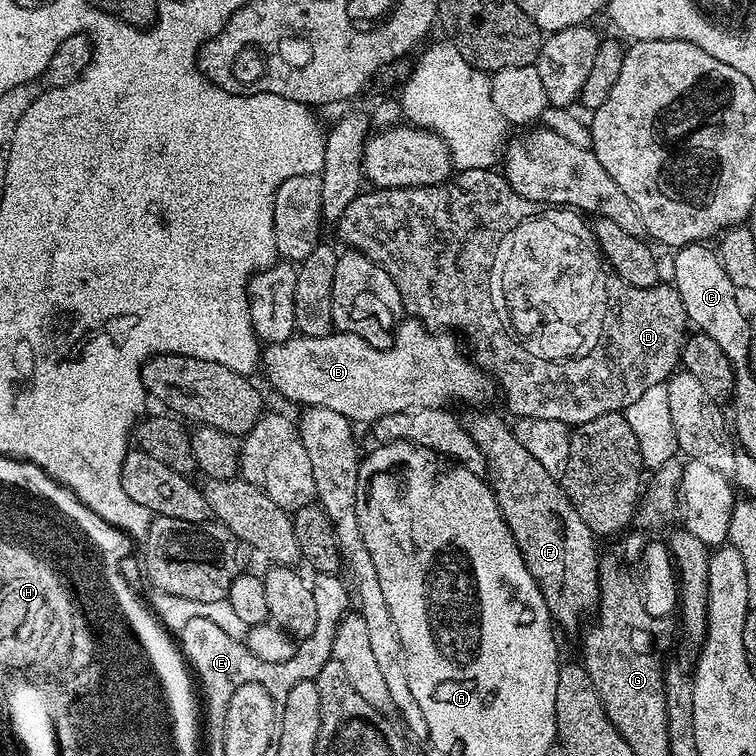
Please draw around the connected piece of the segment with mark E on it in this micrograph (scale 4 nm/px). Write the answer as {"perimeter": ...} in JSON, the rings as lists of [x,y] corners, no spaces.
{"perimeter":[[[320,574],[315,579],[312,588],[310,584],[310,599],[316,625],[312,627],[312,633],[297,643],[294,658],[286,662],[262,662],[262,658],[258,658],[248,649],[247,643],[230,638],[224,627],[218,622],[210,622],[210,618],[190,618],[180,625],[178,648],[185,661],[194,669],[194,676],[204,700],[212,696],[212,704],[220,708],[224,700],[234,698],[241,690],[251,689],[248,687],[253,684],[256,687],[253,689],[270,698],[272,713],[279,717],[284,712],[286,694],[290,694],[290,690],[298,686],[298,682],[315,680],[322,671],[322,666],[332,660],[334,634],[349,611],[345,585],[339,575]]]}

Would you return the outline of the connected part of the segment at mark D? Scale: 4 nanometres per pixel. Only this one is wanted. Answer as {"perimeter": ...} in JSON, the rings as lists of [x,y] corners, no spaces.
{"perimeter":[[[479,168],[478,170],[457,171],[455,175],[443,184],[426,186],[425,188],[372,188],[361,191],[359,196],[346,206],[346,210],[335,221],[334,228],[340,235],[340,240],[349,249],[368,256],[390,278],[394,278],[394,286],[398,286],[398,294],[402,298],[404,312],[411,319],[420,321],[426,328],[433,330],[456,330],[461,328],[470,339],[476,340],[480,336],[480,312],[484,312],[484,320],[490,327],[496,328],[501,324],[512,331],[512,344],[508,340],[496,340],[492,348],[480,348],[474,355],[475,363],[504,391],[504,404],[513,412],[516,418],[550,418],[569,426],[585,424],[590,418],[598,418],[607,412],[624,412],[650,386],[664,384],[680,364],[680,351],[684,349],[686,339],[686,319],[682,298],[671,283],[661,282],[649,288],[630,286],[625,280],[609,269],[600,246],[591,227],[584,225],[585,217],[579,211],[571,208],[550,206],[538,210],[535,216],[524,216],[526,202],[517,196],[508,181],[499,171]]]}

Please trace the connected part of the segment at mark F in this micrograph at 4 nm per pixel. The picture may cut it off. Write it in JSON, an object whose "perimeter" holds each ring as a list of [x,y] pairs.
{"perimeter":[[[468,410],[463,413],[462,423],[464,429],[470,434],[470,438],[474,438],[474,442],[482,450],[484,455],[484,463],[486,465],[486,476],[490,481],[492,493],[496,495],[498,506],[502,510],[502,518],[506,522],[506,526],[510,530],[510,534],[514,538],[514,542],[518,546],[518,550],[522,554],[522,558],[526,562],[526,570],[530,570],[530,574],[534,578],[534,582],[538,586],[538,590],[542,594],[542,598],[548,607],[548,613],[553,618],[557,625],[560,624],[564,628],[576,628],[580,623],[583,625],[595,613],[596,609],[600,606],[600,561],[602,559],[601,553],[596,553],[596,543],[598,537],[596,533],[590,530],[590,526],[586,526],[586,522],[582,522],[582,514],[578,514],[578,510],[574,510],[574,506],[570,502],[570,498],[564,493],[564,485],[555,476],[551,476],[548,471],[539,464],[538,461],[531,456],[522,446],[522,442],[518,442],[518,438],[514,438],[512,433],[512,424],[509,421],[504,421],[502,417],[495,416],[492,412],[476,412],[480,410]]]}

